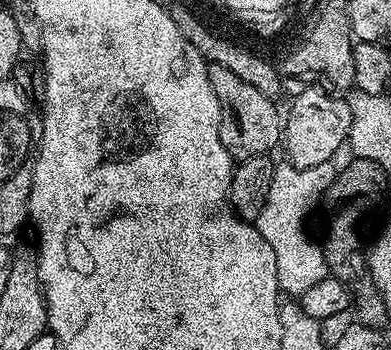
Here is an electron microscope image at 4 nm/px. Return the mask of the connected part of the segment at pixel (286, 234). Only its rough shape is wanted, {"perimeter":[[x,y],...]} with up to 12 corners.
{"perimeter":[[279,163],[256,226],[287,297],[328,275],[306,219],[333,163]]}

